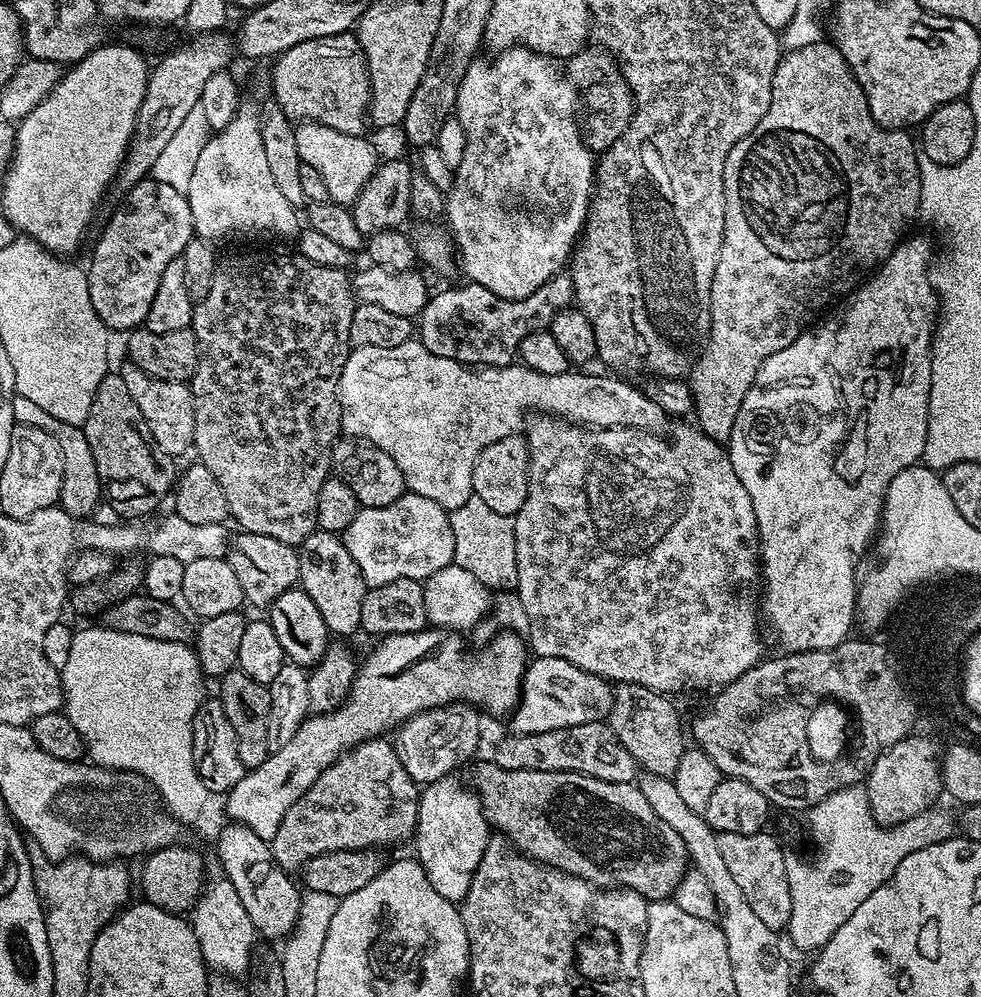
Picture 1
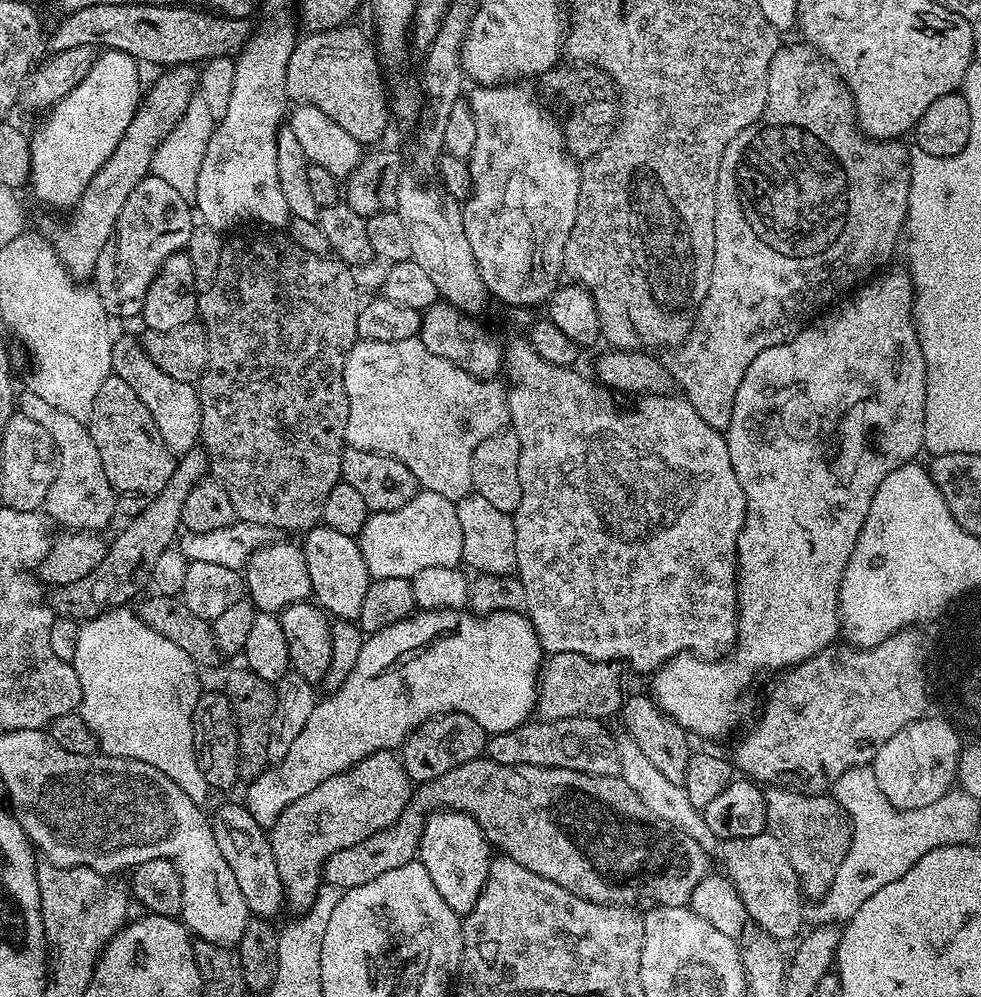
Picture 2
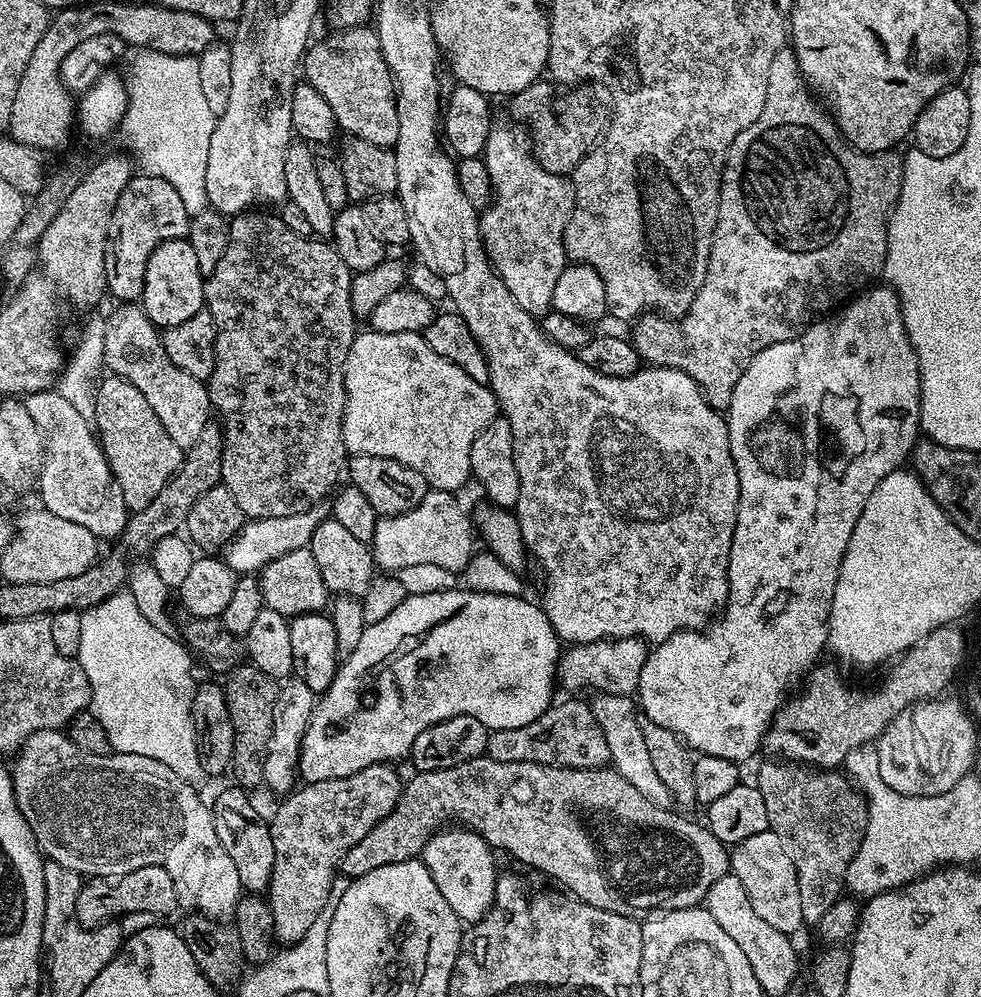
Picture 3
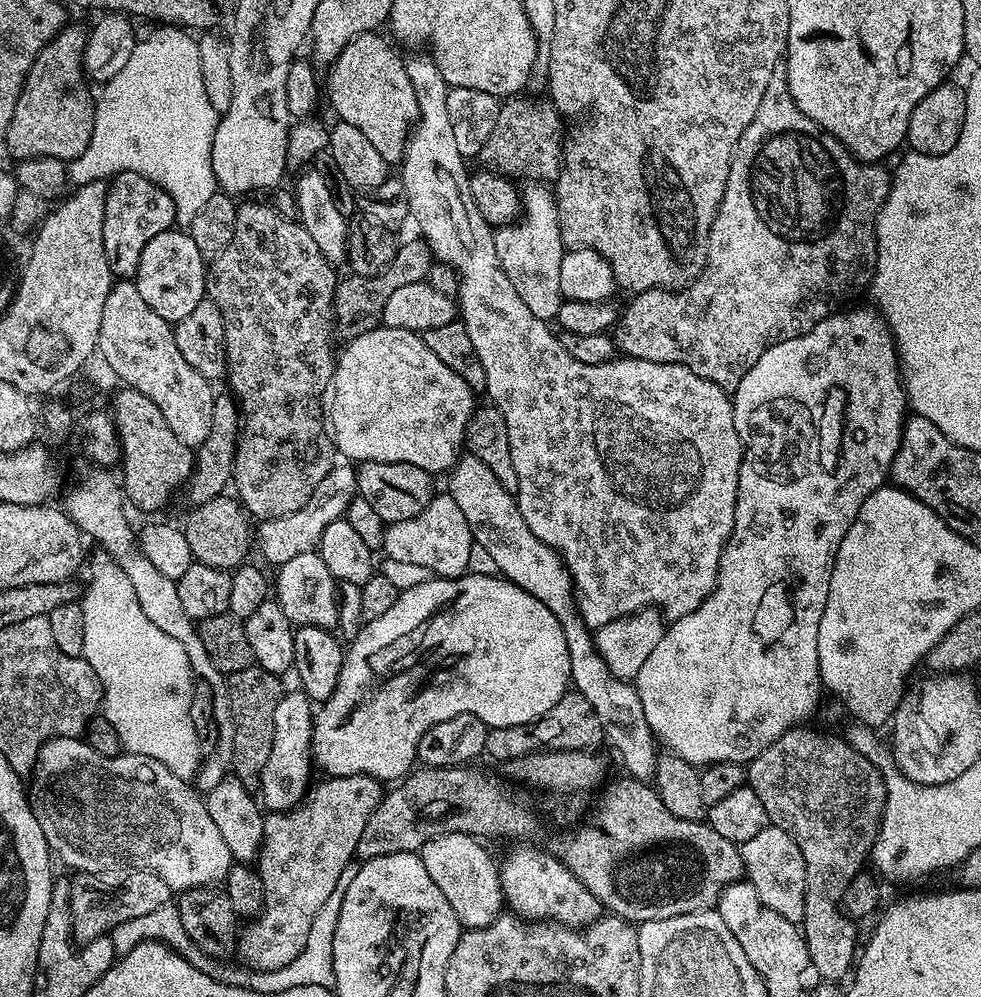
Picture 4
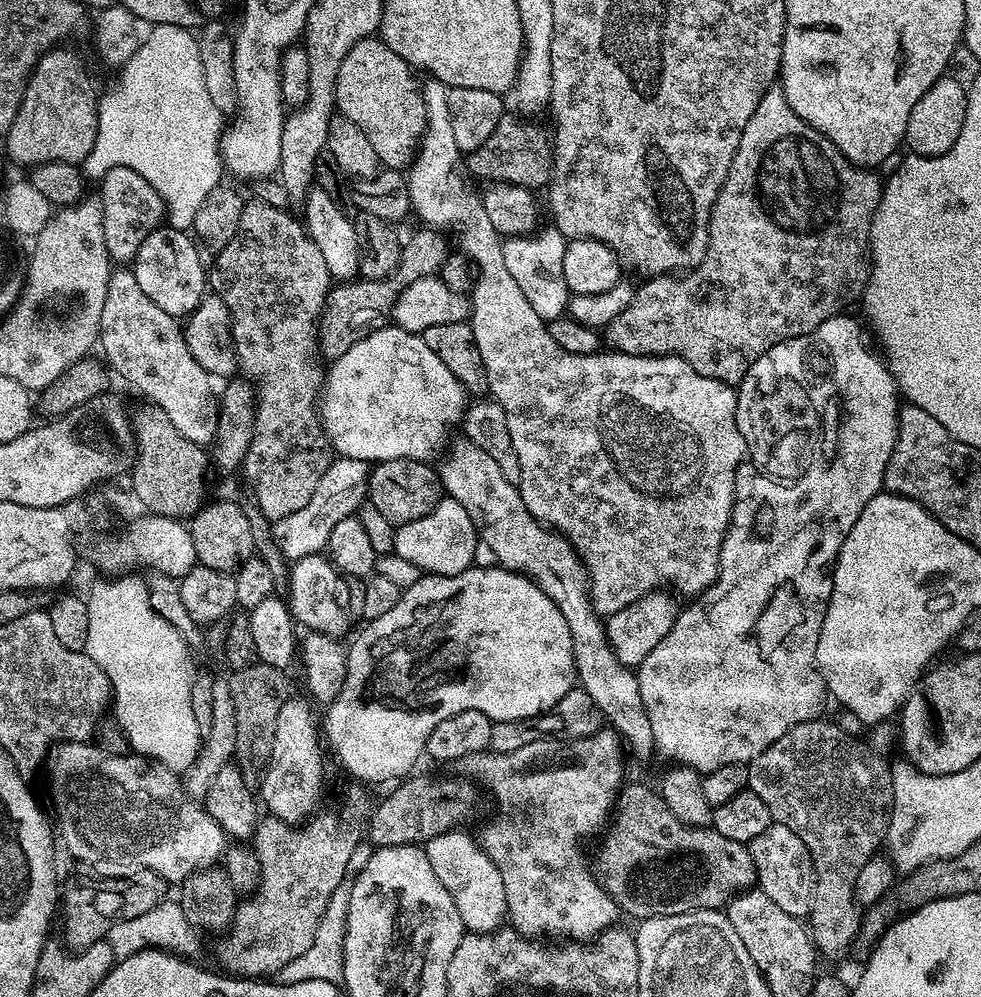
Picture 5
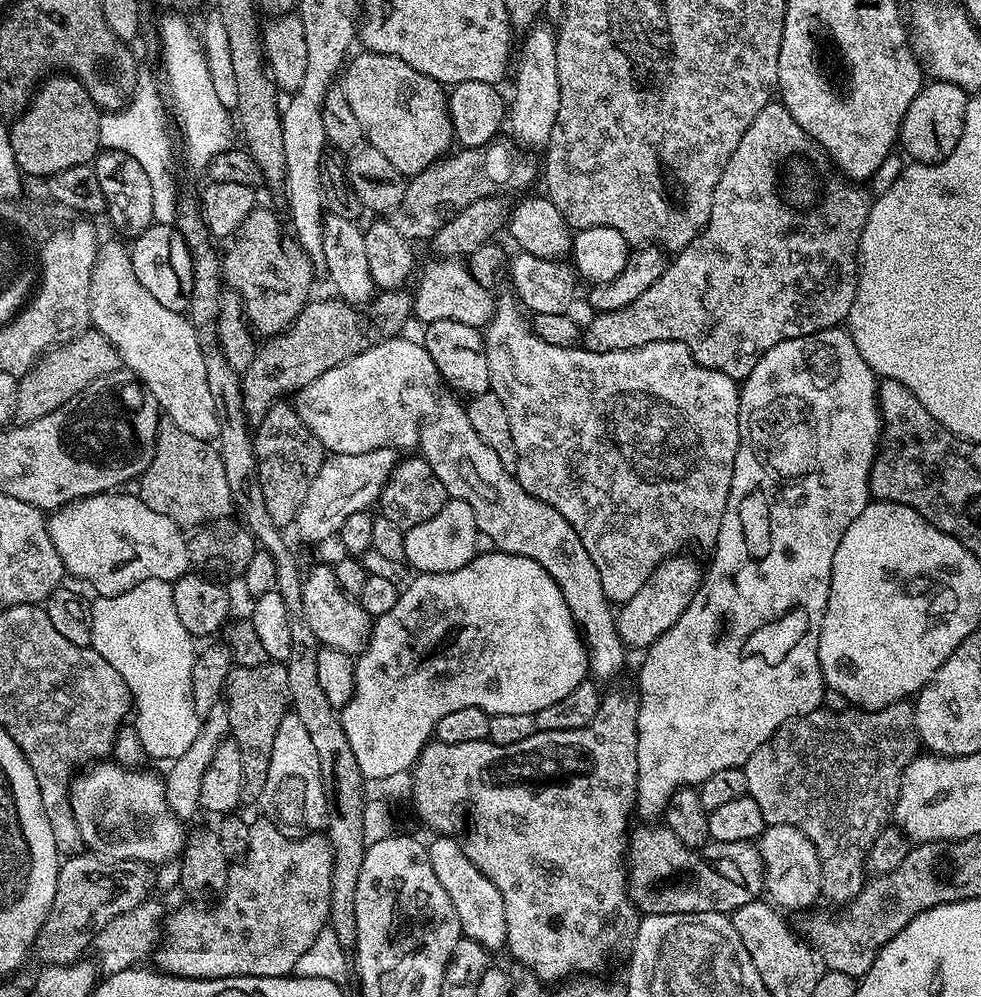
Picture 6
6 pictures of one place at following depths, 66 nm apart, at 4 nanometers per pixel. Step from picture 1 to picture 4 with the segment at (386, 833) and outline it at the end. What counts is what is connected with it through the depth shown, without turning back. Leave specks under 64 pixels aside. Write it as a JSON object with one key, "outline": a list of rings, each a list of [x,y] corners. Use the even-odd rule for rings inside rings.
{"outline":[[[334,776],[324,778],[324,781],[313,783],[309,787],[306,799],[299,806],[292,809],[290,812],[268,812],[264,817],[264,842],[260,845],[260,854],[258,857],[259,867],[262,869],[264,878],[264,902],[265,905],[262,911],[251,922],[243,925],[242,931],[239,933],[236,941],[236,952],[241,956],[243,963],[249,969],[258,971],[278,970],[282,966],[286,966],[288,962],[293,962],[298,954],[302,954],[303,947],[306,946],[308,937],[310,937],[310,928],[314,923],[315,915],[322,909],[322,904],[326,902],[331,890],[337,885],[338,876],[345,869],[346,864],[350,863],[357,855],[360,847],[360,839],[362,838],[362,830],[366,830],[366,822],[368,816],[374,814],[374,810],[380,805],[380,800],[385,794],[385,789],[382,787],[381,781],[376,780],[372,776]]]}

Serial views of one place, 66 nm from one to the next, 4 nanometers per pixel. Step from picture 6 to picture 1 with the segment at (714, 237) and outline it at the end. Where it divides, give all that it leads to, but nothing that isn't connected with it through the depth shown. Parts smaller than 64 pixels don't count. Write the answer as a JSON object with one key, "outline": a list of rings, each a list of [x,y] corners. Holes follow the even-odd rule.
{"outline":[[[817,42],[810,46],[785,51],[781,55],[778,66],[774,70],[770,106],[766,110],[766,114],[762,114],[762,122],[758,122],[758,126],[754,126],[754,130],[750,130],[750,134],[746,134],[746,138],[742,138],[742,142],[738,142],[726,158],[726,170],[724,171],[726,214],[724,215],[722,250],[710,290],[710,318],[712,321],[710,322],[708,339],[703,345],[700,355],[696,357],[696,363],[692,365],[690,373],[694,417],[696,416],[697,420],[695,423],[700,431],[704,432],[711,440],[727,442],[730,438],[730,434],[734,430],[734,418],[738,418],[738,409],[742,407],[742,398],[746,398],[746,390],[750,390],[762,362],[766,362],[766,358],[770,358],[770,354],[778,354],[778,350],[790,346],[790,342],[794,342],[794,338],[798,338],[804,333],[804,329],[809,327],[825,311],[823,308],[835,296],[837,298],[843,297],[853,291],[865,277],[875,272],[880,263],[896,249],[896,245],[909,231],[909,229],[907,230],[908,223],[920,212],[920,166],[922,160],[918,155],[917,141],[913,137],[911,140],[908,136],[911,135],[907,131],[899,128],[884,128],[878,122],[874,122],[874,118],[870,114],[870,106],[866,102],[866,94],[854,78],[846,58],[842,58],[842,54],[836,49],[835,44]]]}

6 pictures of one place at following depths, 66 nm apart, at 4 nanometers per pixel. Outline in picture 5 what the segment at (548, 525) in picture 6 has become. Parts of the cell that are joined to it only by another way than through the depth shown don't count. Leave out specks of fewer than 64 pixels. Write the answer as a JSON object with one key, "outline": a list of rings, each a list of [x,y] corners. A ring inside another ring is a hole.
{"outline":[[[457,438],[452,444],[452,449],[446,452],[443,453],[444,461],[438,464],[443,491],[451,499],[462,502],[462,506],[466,506],[466,514],[470,514],[470,522],[474,522],[478,539],[486,542],[494,550],[496,564],[529,576],[555,602],[558,610],[562,610],[562,618],[566,618],[566,626],[570,626],[570,638],[574,642],[574,662],[579,687],[584,688],[586,694],[590,694],[590,698],[594,698],[605,721],[620,733],[631,755],[632,752],[636,756],[653,755],[656,746],[654,730],[650,730],[636,672],[620,661],[608,641],[608,629],[592,602],[588,571],[584,568],[580,555],[576,553],[576,547],[566,536],[561,536],[559,532],[536,520],[534,514],[526,508],[526,502],[522,502],[519,487],[511,484],[506,474],[498,470],[498,462],[494,462],[494,458],[486,454],[486,450],[474,446],[466,439]]]}

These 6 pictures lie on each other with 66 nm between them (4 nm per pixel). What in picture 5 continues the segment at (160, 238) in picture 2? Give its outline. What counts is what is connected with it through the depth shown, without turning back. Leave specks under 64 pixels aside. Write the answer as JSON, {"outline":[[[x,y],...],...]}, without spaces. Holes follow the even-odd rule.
{"outline":[[[114,166],[105,176],[100,177],[98,187],[98,203],[104,210],[104,237],[109,261],[135,261],[142,242],[146,242],[148,235],[161,227],[165,219],[162,198],[158,190],[154,190],[154,186],[142,178],[142,174],[134,174],[134,170],[126,166]]]}

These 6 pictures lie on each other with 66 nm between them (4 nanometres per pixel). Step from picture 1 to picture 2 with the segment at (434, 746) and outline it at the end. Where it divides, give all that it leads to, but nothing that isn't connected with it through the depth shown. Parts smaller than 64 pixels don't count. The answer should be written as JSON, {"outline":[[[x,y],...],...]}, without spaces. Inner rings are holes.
{"outline":[[[451,712],[430,718],[411,732],[402,745],[402,759],[409,780],[423,782],[446,774],[446,770],[454,770],[454,766],[462,766],[462,762],[481,759],[485,748],[484,728],[466,714]]]}

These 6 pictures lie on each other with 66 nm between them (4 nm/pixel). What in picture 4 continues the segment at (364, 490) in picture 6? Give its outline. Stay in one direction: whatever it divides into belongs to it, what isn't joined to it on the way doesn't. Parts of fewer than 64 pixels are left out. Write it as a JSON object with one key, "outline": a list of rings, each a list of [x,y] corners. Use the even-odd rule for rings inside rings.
{"outline":[[[344,462],[337,463],[330,470],[330,474],[326,474],[326,478],[318,482],[318,490],[310,494],[310,502],[306,502],[302,510],[294,510],[294,514],[286,514],[277,520],[263,521],[259,525],[260,529],[255,529],[254,548],[255,551],[260,551],[259,559],[265,565],[272,563],[272,566],[279,566],[290,562],[290,558],[295,558],[297,554],[313,551],[320,543],[322,530],[326,530],[330,522],[341,519],[350,506],[351,500],[357,495],[356,468]]]}

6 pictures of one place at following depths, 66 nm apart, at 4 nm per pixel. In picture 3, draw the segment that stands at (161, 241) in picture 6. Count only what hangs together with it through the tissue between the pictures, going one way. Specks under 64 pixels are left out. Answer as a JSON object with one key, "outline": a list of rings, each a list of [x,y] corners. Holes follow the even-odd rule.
{"outline":[[[185,238],[162,242],[146,262],[142,307],[157,329],[176,328],[204,308],[205,277],[198,270],[198,254]]]}

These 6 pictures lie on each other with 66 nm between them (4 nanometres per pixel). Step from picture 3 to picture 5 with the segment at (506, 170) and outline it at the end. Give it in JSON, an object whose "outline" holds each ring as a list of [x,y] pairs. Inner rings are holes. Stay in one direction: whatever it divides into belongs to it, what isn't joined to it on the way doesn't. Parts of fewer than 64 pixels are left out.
{"outline":[[[554,226],[539,234],[517,236],[503,241],[506,267],[518,282],[522,294],[526,294],[526,302],[534,306],[534,314],[538,314],[544,321],[557,320],[568,311],[570,293],[566,286],[566,274],[562,274],[562,258],[566,237]]]}

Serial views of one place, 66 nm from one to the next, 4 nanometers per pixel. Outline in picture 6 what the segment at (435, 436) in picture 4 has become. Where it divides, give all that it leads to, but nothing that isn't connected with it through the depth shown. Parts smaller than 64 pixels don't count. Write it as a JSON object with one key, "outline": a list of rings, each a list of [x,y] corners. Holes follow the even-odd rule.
{"outline":[[[404,339],[386,340],[363,349],[357,356],[334,366],[332,370],[326,370],[298,392],[294,400],[296,412],[329,453],[366,454],[366,450],[415,449],[419,445],[420,425],[429,419],[434,408],[432,387],[439,385],[441,379],[434,366],[434,358],[430,358],[423,343],[416,341],[415,344]]]}

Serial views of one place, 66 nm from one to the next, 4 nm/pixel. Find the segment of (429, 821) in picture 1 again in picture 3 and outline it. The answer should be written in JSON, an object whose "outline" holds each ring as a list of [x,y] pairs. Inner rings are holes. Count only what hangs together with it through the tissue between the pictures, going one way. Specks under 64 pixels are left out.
{"outline":[[[459,826],[441,830],[430,837],[422,853],[424,865],[430,870],[430,878],[434,878],[438,890],[442,890],[442,898],[446,898],[450,910],[454,910],[462,922],[481,920],[490,910],[498,875],[495,858],[493,849],[480,835]]]}

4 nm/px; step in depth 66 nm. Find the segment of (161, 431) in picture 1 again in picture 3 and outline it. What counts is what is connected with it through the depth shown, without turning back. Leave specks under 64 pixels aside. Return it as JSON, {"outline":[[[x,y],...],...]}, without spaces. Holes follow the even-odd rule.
{"outline":[[[124,302],[117,308],[120,309],[112,317],[107,317],[104,325],[104,364],[107,371],[113,376],[120,376],[126,382],[130,382],[130,386],[138,386],[138,391],[146,397],[146,402],[150,402],[150,410],[154,410],[154,414],[158,414],[158,422],[162,422],[166,434],[170,434],[170,438],[174,438],[174,442],[178,442],[180,449],[187,450],[194,446],[194,442],[201,437],[202,430],[205,430],[214,412],[208,397],[207,383],[186,374],[186,370],[178,370],[178,366],[174,366],[174,362],[170,362],[170,358],[166,358],[161,333],[156,325],[150,322],[150,318],[144,313],[144,309],[139,303]]]}

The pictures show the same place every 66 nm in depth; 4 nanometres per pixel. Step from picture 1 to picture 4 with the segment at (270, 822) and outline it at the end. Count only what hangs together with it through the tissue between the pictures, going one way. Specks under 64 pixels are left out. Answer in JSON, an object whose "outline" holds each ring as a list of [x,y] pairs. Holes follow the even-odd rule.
{"outline":[[[499,574],[453,576],[451,578],[433,578],[418,586],[410,586],[410,590],[401,592],[400,596],[382,614],[382,618],[367,621],[357,636],[351,637],[344,653],[342,674],[338,678],[338,686],[328,700],[323,701],[315,709],[312,721],[312,754],[314,764],[329,777],[334,776],[372,776],[381,782],[396,782],[413,771],[417,763],[416,751],[418,742],[422,742],[422,734],[430,730],[438,722],[446,722],[446,718],[454,718],[458,714],[474,714],[474,718],[482,718],[489,728],[498,726],[522,726],[533,724],[543,716],[549,715],[559,705],[564,693],[569,691],[572,671],[570,670],[570,654],[566,650],[566,634],[554,618],[554,614],[541,600],[534,598],[526,590],[522,590],[511,580]]]}

